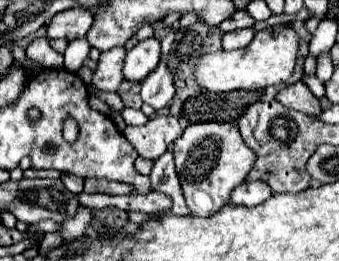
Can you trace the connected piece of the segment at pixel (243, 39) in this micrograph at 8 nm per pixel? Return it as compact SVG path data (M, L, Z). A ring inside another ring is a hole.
M243 28L237 32L223 34L223 50L241 50L253 40L253 28Z

